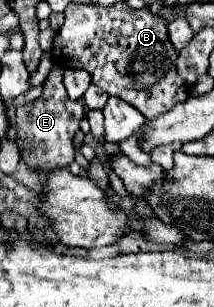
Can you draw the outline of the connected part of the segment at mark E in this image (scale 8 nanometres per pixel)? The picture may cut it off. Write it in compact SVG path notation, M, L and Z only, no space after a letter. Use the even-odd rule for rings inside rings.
M53 66L51 74L43 82L43 96L35 102L23 104L17 108L17 146L21 158L31 166L45 172L63 168L73 162L75 148L73 136L79 130L79 122L85 116L85 104L81 100L71 100L63 86L63 68Z

